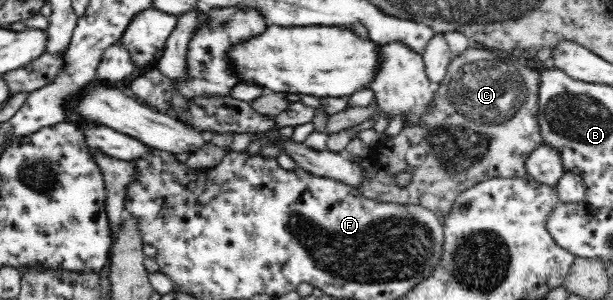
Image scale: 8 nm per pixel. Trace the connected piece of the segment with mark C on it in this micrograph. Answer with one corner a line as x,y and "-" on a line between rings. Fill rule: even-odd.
468,47
464,52
456,56
456,58
450,61
448,65
447,72
443,76
442,82
435,87
435,97
432,102
433,108
429,111
429,115
422,117
422,124
420,126
404,126
402,131
399,134
394,136
387,136
382,134
382,138
378,140
378,144
372,149
370,158
372,158
371,166
374,174
368,176
366,180
372,178
370,184
364,184
360,188
360,192
368,198
374,198
374,200
384,200
387,203
398,203
398,204
413,204
420,205
432,212
435,212
437,217
446,216
451,210
453,202
456,200
462,192
484,182
484,180
490,180
492,178
504,178
504,179
526,179
529,177
528,171
526,170
526,162
528,156
531,156
531,153
540,148
543,144
543,136
541,135
540,126
539,126
539,86
540,84
540,73
528,67
526,60
524,58
507,58
505,54
497,54
491,50
486,49
477,49
-
410,148
416,148
414,152
418,152
418,148
424,152
424,158
418,166
412,166
408,164
406,160
406,154
410,152
-
400,171
410,171
412,174
412,183
407,188
400,188
396,185
396,176
400,174

